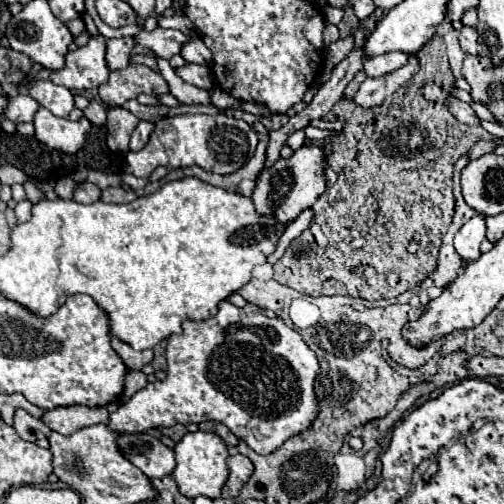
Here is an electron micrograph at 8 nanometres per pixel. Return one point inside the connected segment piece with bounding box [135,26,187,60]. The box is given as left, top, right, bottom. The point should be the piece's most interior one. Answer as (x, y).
(164, 43)

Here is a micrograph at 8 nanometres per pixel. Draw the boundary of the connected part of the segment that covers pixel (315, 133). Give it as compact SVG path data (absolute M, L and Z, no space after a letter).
M307 126L305 128L305 136L311 138L311 140L325 140L325 138L341 136L341 132L337 132L337 130L321 130L321 128L315 128L315 126Z

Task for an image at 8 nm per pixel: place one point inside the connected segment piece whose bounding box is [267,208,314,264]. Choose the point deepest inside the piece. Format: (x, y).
(294, 230)

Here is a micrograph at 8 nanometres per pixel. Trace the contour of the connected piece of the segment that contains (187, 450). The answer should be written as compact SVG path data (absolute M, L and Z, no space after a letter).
M187 432L173 448L175 452L175 460L177 466L173 470L173 476L179 484L179 490L189 496L209 496L209 498L219 498L221 496L221 488L229 476L229 468L227 468L227 456L229 456L229 446L213 432Z

